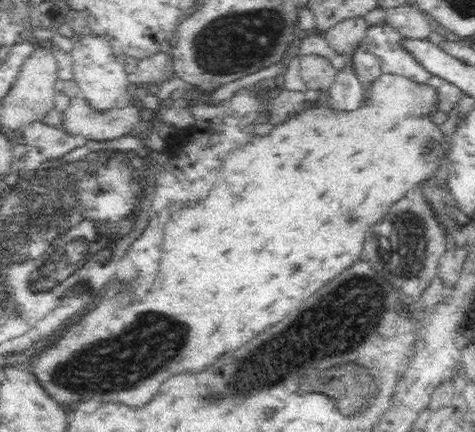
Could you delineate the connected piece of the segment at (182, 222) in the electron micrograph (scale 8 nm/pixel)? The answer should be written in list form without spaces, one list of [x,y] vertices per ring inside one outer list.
[[[383,71],[377,78],[373,78],[367,88],[365,88],[365,98],[361,100],[359,108],[355,110],[339,110],[333,108],[327,100],[317,100],[315,106],[295,110],[287,116],[285,122],[277,124],[271,134],[265,136],[253,136],[245,146],[237,148],[227,156],[223,162],[223,170],[219,174],[219,180],[211,188],[209,196],[195,204],[195,208],[189,208],[187,212],[179,212],[179,216],[173,216],[173,220],[165,226],[165,242],[163,242],[163,258],[161,258],[161,268],[159,268],[159,280],[155,280],[155,286],[149,290],[145,298],[139,302],[131,304],[129,308],[123,308],[123,312],[111,312],[111,300],[105,300],[95,308],[85,320],[81,320],[77,326],[73,326],[62,339],[56,342],[56,347],[46,349],[41,355],[36,356],[36,360],[31,362],[33,374],[39,378],[43,386],[59,400],[59,402],[71,402],[77,398],[117,398],[117,400],[131,400],[131,404],[139,404],[139,400],[147,400],[151,392],[159,386],[163,380],[163,370],[165,378],[175,374],[175,372],[185,372],[187,368],[201,370],[205,366],[211,366],[223,352],[239,348],[243,342],[265,330],[267,326],[283,320],[287,314],[291,314],[299,302],[303,302],[311,292],[321,288],[327,280],[355,264],[355,260],[361,256],[367,240],[367,226],[373,222],[379,222],[379,218],[387,216],[389,208],[399,202],[411,188],[415,188],[431,179],[434,172],[448,160],[445,154],[431,152],[427,154],[423,148],[431,148],[435,140],[445,138],[445,132],[441,132],[441,126],[433,120],[433,116],[441,110],[441,91],[438,86],[430,82],[419,82],[410,76],[401,73],[391,73]]]

